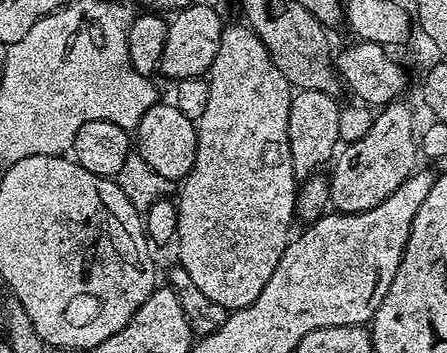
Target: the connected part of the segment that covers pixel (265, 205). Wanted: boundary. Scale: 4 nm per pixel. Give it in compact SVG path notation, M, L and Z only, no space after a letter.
M238 22L238 24L226 23L222 27L219 54L215 54L215 62L211 62L207 79L211 95L203 114L195 122L197 126L195 166L191 166L191 170L185 175L185 179L180 181L181 197L176 197L175 200L177 205L175 245L177 244L177 252L181 255L180 267L187 270L187 274L191 276L191 280L195 282L199 290L208 298L211 298L213 302L217 302L219 306L228 310L236 310L251 306L255 302L255 298L259 298L259 294L263 294L263 286L267 286L267 282L271 282L271 274L275 274L275 270L279 266L279 258L283 258L283 250L289 245L291 239L289 227L295 224L299 178L293 172L291 146L287 138L287 118L295 92L287 82L287 78L283 78L279 66L275 66L267 46L263 46L261 39L244 22Z

